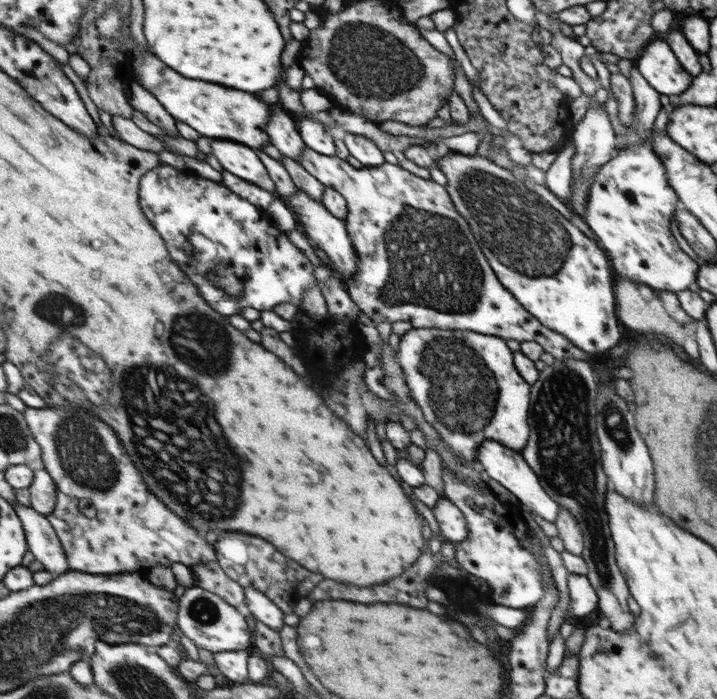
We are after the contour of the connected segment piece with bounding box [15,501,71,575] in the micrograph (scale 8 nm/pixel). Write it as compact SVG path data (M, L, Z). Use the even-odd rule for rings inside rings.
M15 502L17 514L25 524L31 552L45 569L62 575L71 572L69 557L51 521L31 506Z

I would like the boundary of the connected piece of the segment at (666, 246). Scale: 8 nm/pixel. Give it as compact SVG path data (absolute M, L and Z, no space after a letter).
M623 146L617 150L617 156L596 173L586 202L584 220L590 230L600 238L602 248L610 253L614 270L619 278L646 285L654 290L669 291L676 294L692 290L699 292L697 276L701 263L692 259L676 242L670 232L670 218L676 214L680 205L676 189L668 179L668 169L661 158L648 146Z

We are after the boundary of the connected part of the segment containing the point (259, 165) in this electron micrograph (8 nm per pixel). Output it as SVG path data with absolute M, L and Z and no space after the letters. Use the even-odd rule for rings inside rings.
M214 140L214 155L220 160L224 170L228 170L244 180L248 180L277 193L278 185L272 178L258 150L232 142L232 140Z

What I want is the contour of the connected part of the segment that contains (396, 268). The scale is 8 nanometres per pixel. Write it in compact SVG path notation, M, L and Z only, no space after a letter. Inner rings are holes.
M305 146L304 153L298 157L298 163L307 170L310 175L317 178L322 187L330 187L338 191L346 199L348 206L348 213L346 213L345 226L352 246L356 250L356 262L358 262L358 273L352 275L352 279L342 280L345 290L348 292L350 299L360 310L373 320L376 324L379 322L398 322L410 321L414 328L446 328L446 330L464 330L470 332L486 333L488 336L502 337L504 340L518 340L518 342L537 342L542 348L552 354L558 360L588 360L590 354L578 348L571 340L565 336L558 334L554 329L546 327L541 321L537 319L529 310L527 310L520 301L509 292L501 283L500 278L493 271L489 264L488 258L482 252L481 245L476 242L477 238L473 234L473 230L469 226L469 222L462 216L461 212L454 205L453 198L450 197L449 190L438 184L438 180L425 179L416 176L405 169L401 165L390 164L384 161L379 167L362 167L355 168L348 161L336 157L334 154L324 155L315 152L313 149Z

